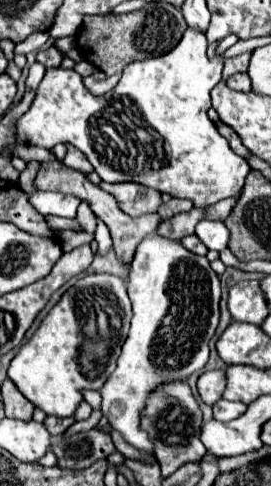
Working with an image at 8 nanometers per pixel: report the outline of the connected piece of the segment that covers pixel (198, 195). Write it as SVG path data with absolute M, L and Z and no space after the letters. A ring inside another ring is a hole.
M188 27L188 29L184 31L182 41L180 41L170 53L160 55L160 57L152 57L146 59L146 61L134 61L134 63L130 63L126 69L130 69L132 73L130 73L130 75L124 73L122 79L118 81L118 85L104 95L107 101L100 101L98 97L94 97L94 95L84 87L82 77L80 77L74 69L62 69L62 67L46 69L46 75L44 75L44 79L40 81L38 95L36 95L36 99L34 99L34 105L30 107L30 111L28 111L26 115L22 115L22 121L18 121L18 139L20 139L24 145L32 145L32 147L38 145L38 147L44 147L44 149L50 149L50 147L54 147L54 145L58 145L58 143L74 145L76 149L80 149L80 151L86 155L86 159L92 163L94 171L102 177L102 181L106 181L106 183L140 183L140 185L144 185L144 187L152 187L152 189L156 189L156 191L160 191L160 193L168 193L168 195L178 197L178 199L190 199L190 201L194 203L194 207L200 207L200 209L206 207L206 205L214 205L214 203L220 201L220 199L238 197L238 195L242 193L244 179L246 179L246 175L248 175L248 171L250 171L250 165L246 163L246 159L242 159L240 155L236 155L236 153L230 149L228 141L218 133L216 125L214 125L214 123L208 119L208 115L206 115L206 111L212 107L212 103L210 103L210 91L212 91L214 85L218 85L218 81L222 79L222 69L224 69L224 59L212 59L212 61L210 61L210 57L206 55L206 45L208 45L208 43L206 43L204 33L200 33L200 31L194 29L194 27ZM114 129L116 129L122 137L132 135L136 145L138 145L138 141L140 141L142 147L144 147L144 155L138 155L138 153L134 155L134 149L114 149L114 147L116 147L116 143L114 143Z

